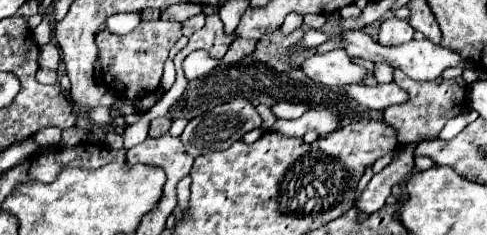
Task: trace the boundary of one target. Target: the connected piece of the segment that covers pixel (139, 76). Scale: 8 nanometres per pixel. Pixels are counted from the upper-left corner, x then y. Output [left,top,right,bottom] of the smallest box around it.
[96,21,182,99]

